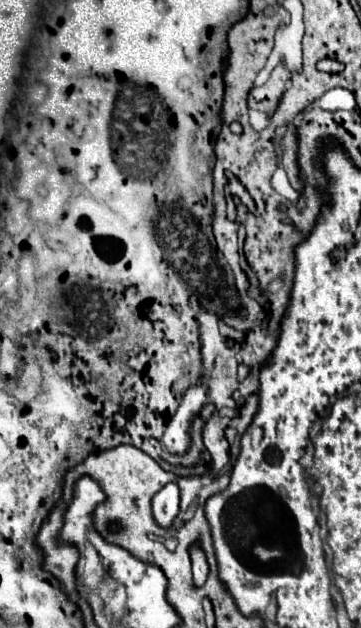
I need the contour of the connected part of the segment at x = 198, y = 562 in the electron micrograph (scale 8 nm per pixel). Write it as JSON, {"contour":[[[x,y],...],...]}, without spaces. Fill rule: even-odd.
{"contour":[[[192,545],[190,547],[190,555],[192,562],[193,582],[195,586],[203,586],[209,574],[209,564],[207,564],[207,556],[203,552],[201,546]]]}

